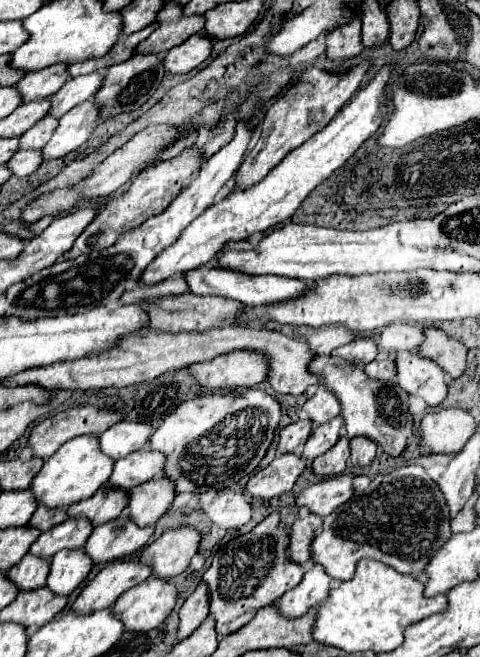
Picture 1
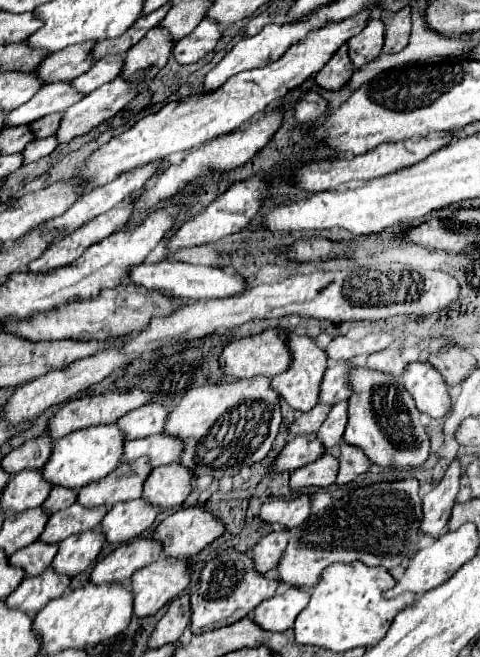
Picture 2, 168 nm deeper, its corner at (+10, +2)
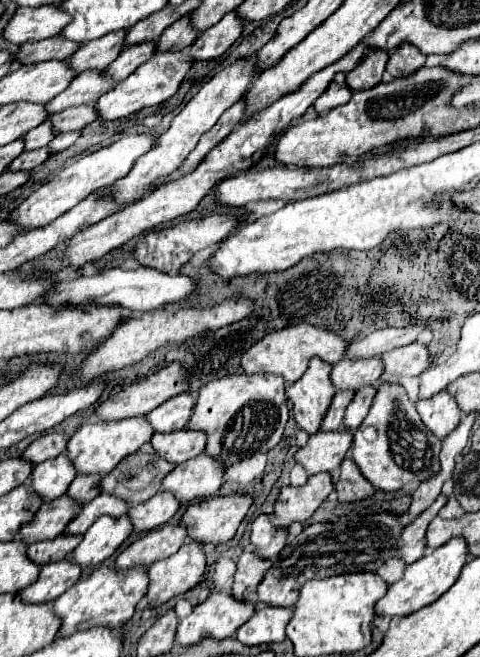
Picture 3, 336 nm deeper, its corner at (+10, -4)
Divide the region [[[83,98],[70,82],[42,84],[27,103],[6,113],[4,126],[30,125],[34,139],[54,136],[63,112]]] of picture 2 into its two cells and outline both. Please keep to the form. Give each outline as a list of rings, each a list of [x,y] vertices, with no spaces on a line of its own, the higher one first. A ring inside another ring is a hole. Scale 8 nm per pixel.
[[[70,82],[42,84],[39,91],[27,103],[6,113],[4,126],[30,125],[45,115],[61,113],[83,98]]]
[[[63,112],[45,115],[30,123],[34,139],[46,139],[46,137],[54,136],[61,122]]]

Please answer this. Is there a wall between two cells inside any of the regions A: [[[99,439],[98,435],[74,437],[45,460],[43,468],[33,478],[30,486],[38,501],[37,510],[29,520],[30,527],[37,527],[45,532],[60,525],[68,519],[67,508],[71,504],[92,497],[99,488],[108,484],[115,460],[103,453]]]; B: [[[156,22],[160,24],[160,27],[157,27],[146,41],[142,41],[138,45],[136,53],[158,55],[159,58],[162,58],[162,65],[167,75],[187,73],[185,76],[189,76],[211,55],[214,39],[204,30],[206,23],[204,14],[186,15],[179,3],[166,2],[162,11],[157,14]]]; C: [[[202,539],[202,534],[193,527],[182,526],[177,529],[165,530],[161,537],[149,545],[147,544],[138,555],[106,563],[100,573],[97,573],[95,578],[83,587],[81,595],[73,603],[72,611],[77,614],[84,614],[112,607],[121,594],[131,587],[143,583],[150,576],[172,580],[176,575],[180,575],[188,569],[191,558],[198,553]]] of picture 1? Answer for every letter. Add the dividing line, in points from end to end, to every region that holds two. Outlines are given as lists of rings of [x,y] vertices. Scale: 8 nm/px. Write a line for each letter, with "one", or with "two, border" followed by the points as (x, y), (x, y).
A: two, border (38, 504), (49, 507), (63, 506), (66, 508)
B: two, border (203, 30), (195, 32), (177, 44), (163, 58)
C: two, border (137, 555), (137, 558), (150, 568), (152, 575)

